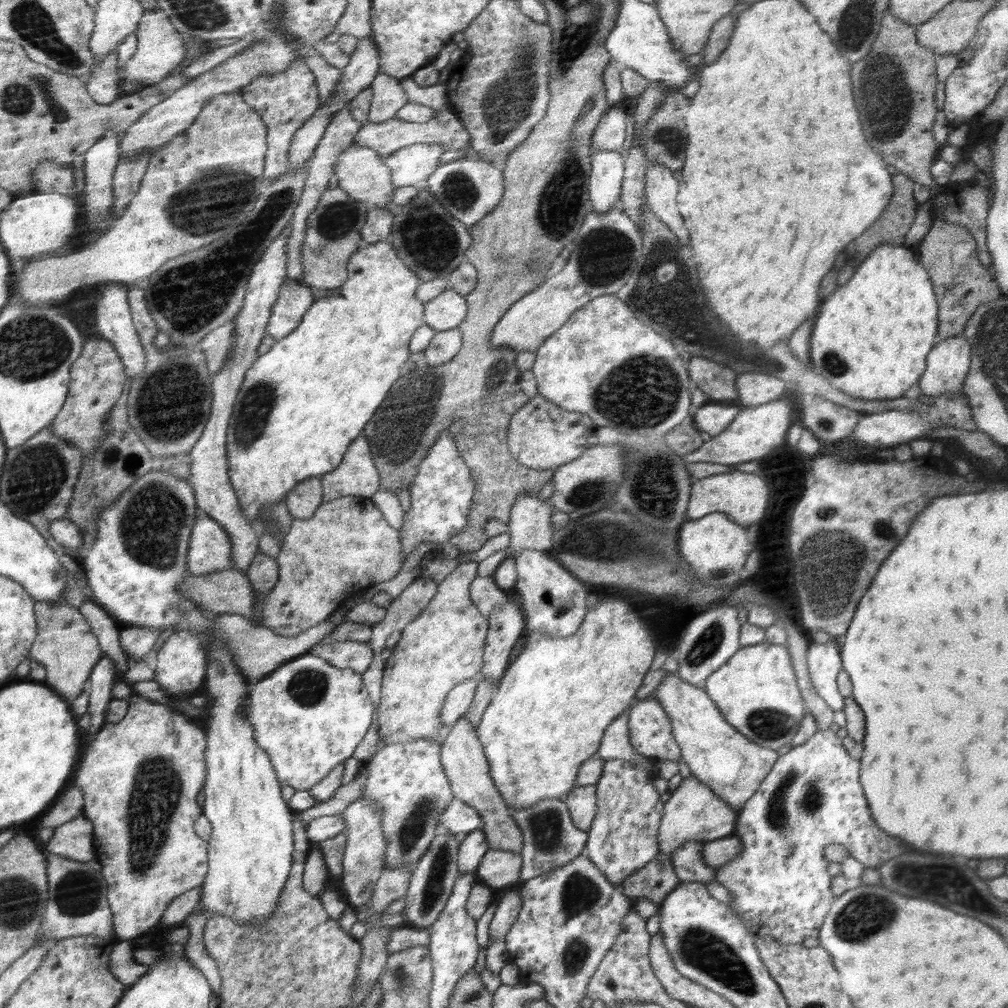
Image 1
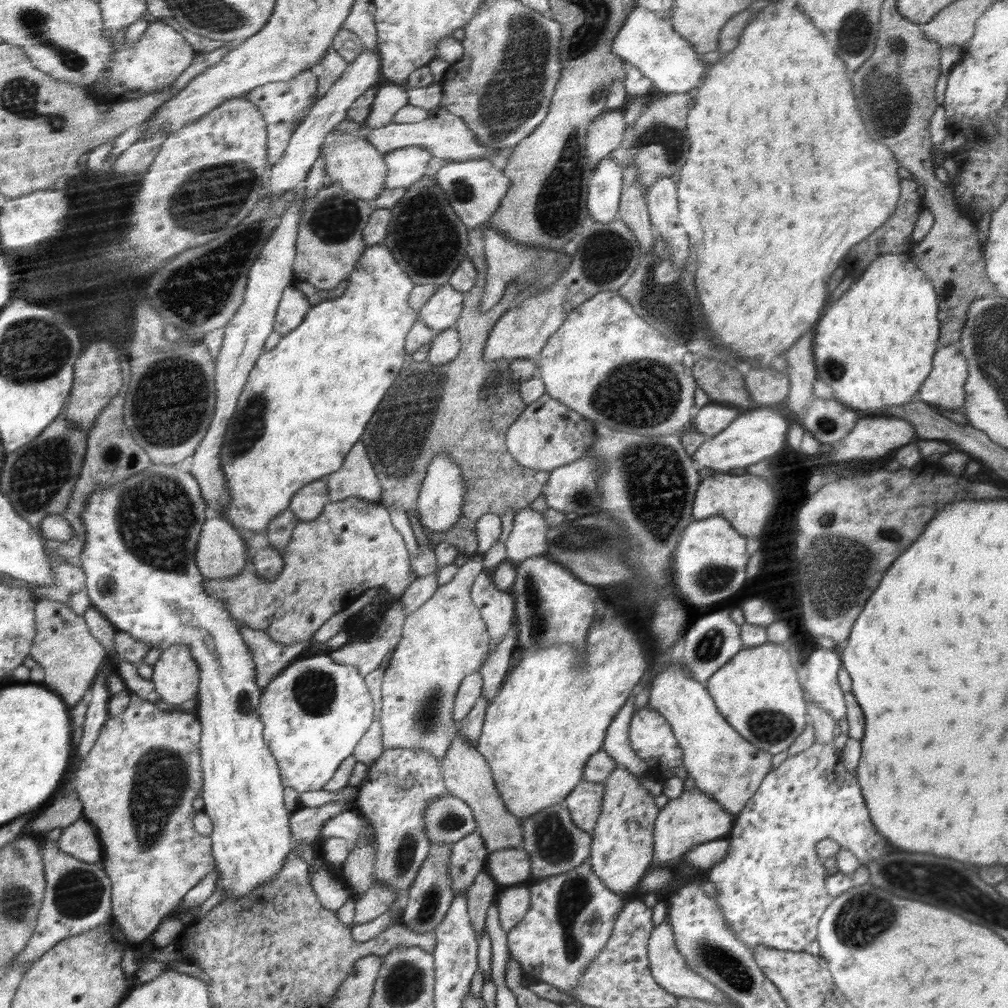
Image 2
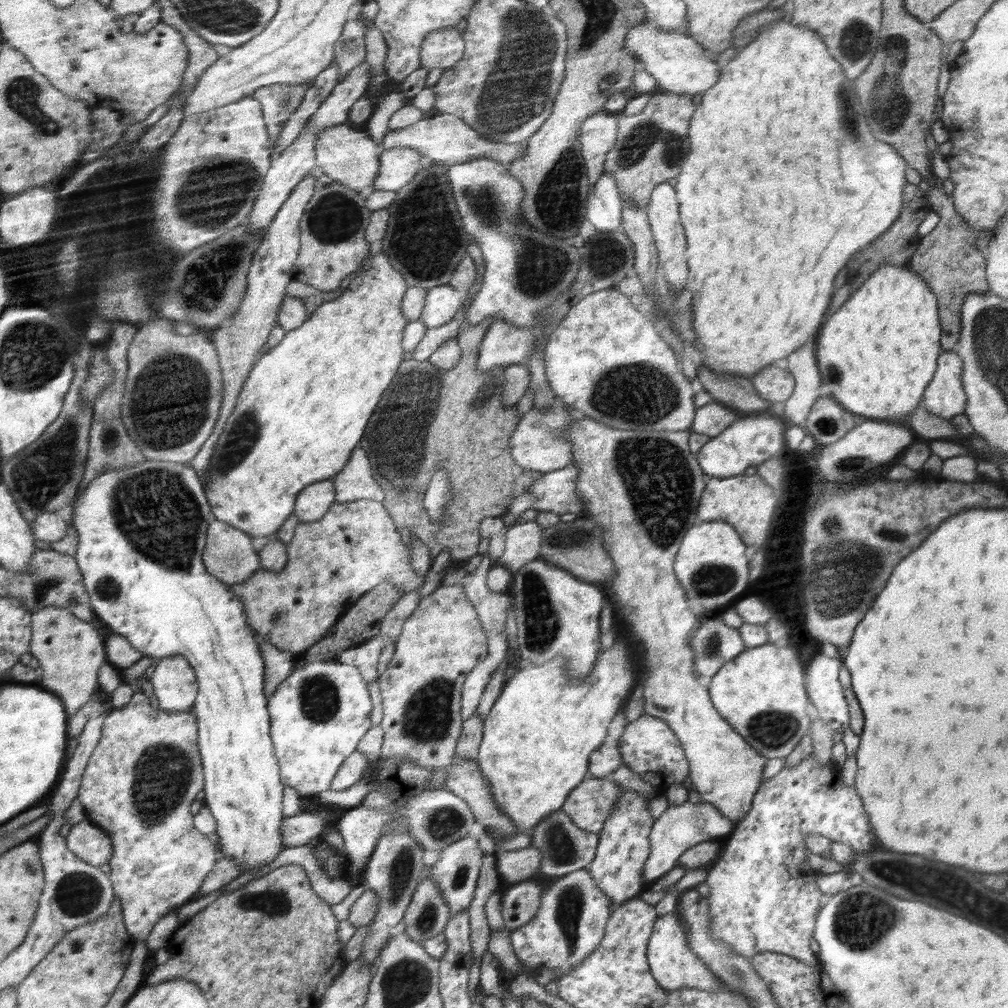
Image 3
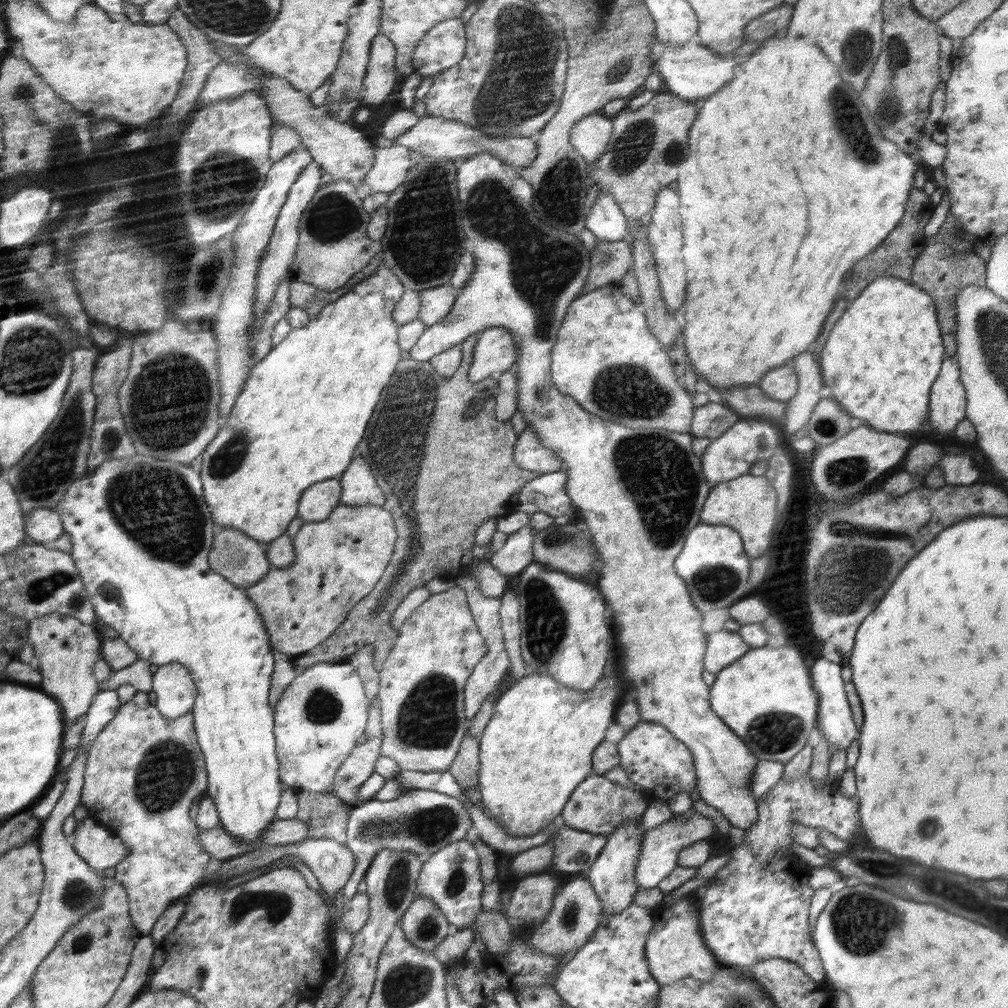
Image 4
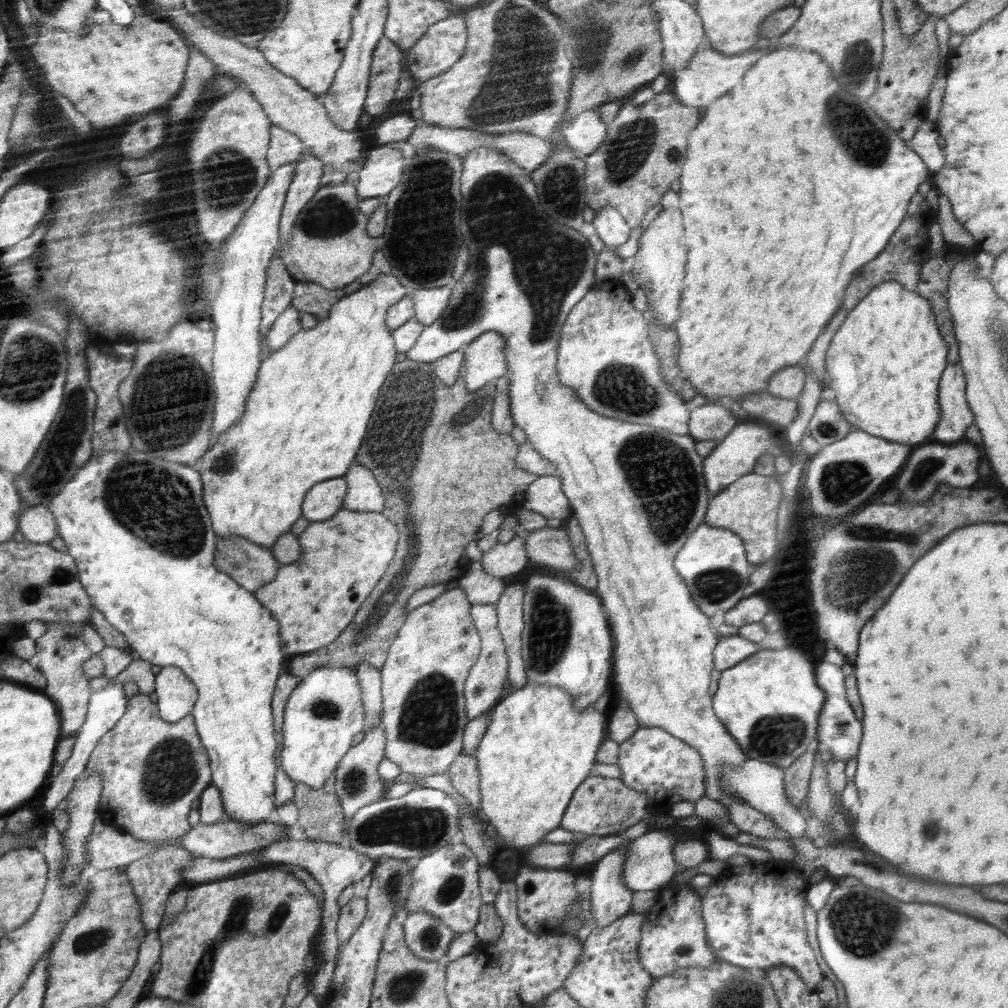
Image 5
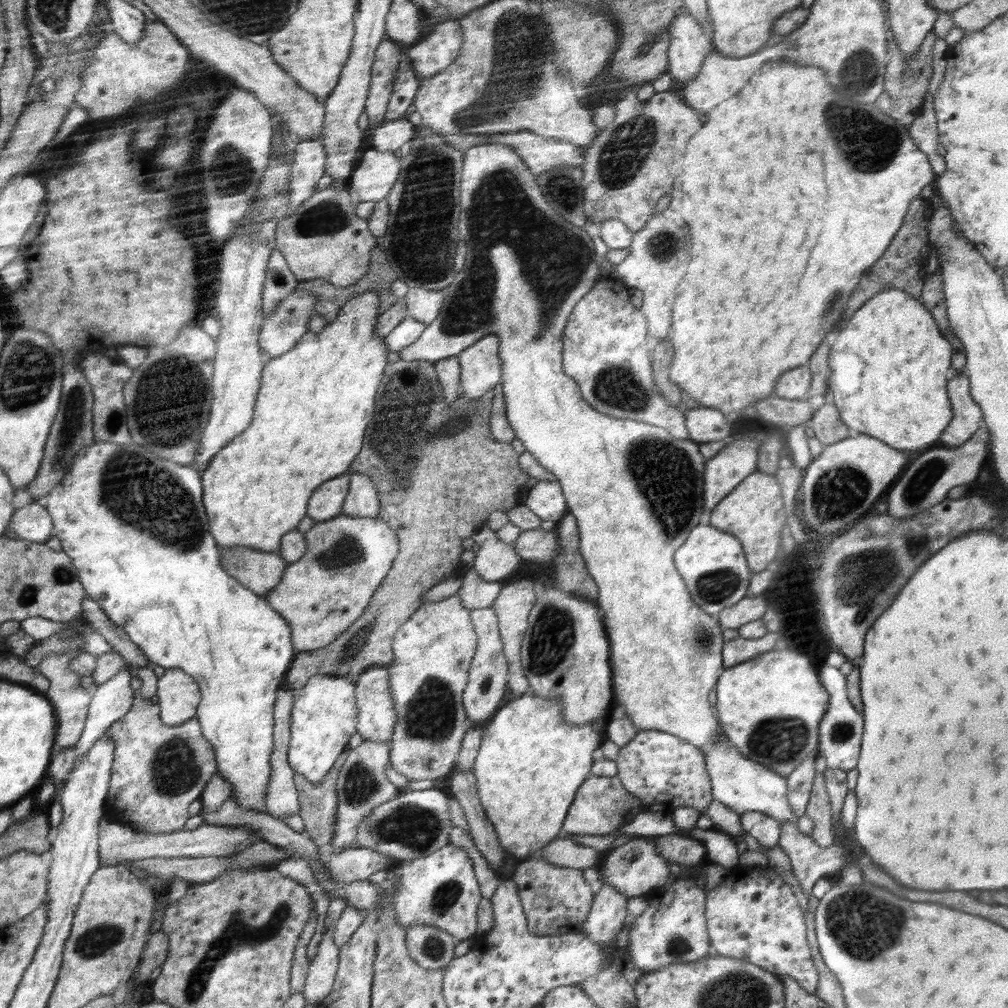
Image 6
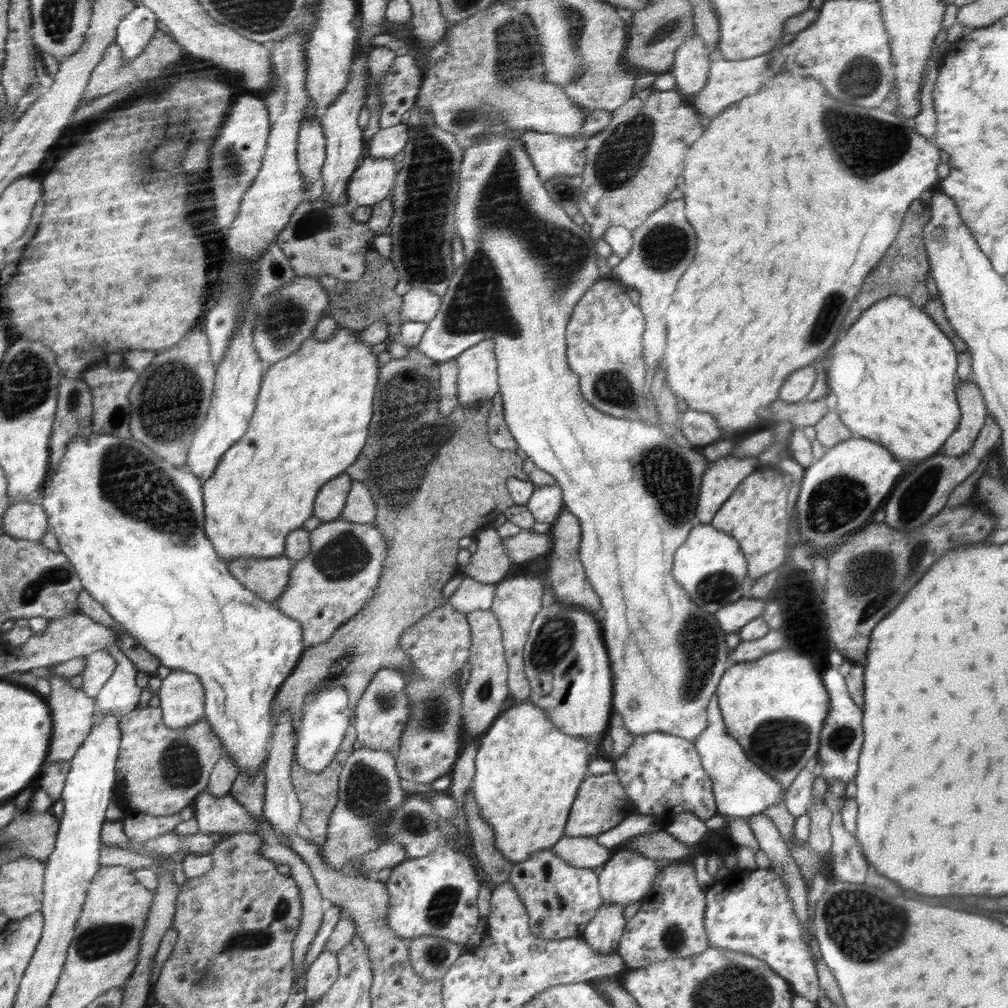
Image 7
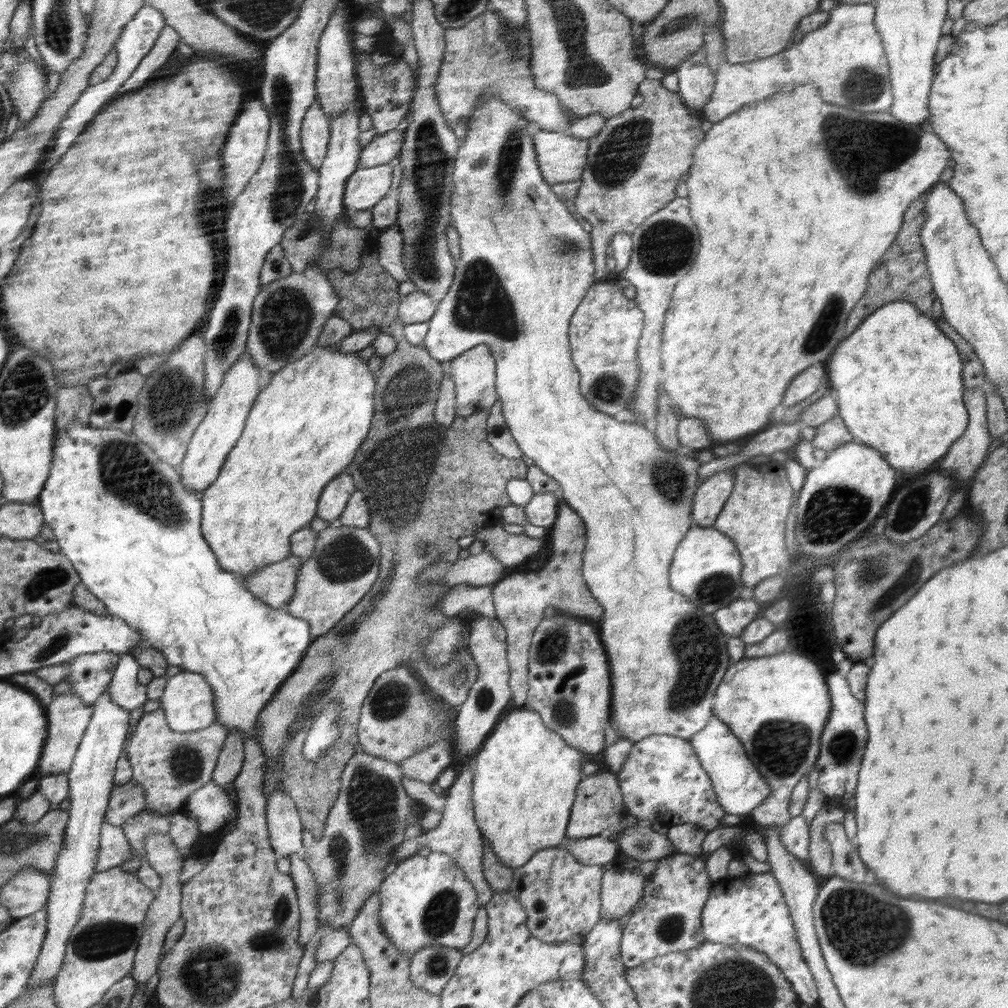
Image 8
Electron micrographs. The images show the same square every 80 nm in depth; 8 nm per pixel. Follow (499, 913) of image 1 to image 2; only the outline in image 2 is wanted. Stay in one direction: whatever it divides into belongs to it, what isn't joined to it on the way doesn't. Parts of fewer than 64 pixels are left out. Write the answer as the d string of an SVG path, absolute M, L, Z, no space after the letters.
M521 884L501 888L497 897L500 926L504 932L512 930L525 917L531 905L530 891Z

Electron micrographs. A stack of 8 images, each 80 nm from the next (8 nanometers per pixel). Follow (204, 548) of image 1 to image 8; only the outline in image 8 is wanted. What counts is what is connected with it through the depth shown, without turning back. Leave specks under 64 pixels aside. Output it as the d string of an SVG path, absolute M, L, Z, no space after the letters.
M288 556L284 562L264 566L241 581L257 599L268 606L285 609L288 602L292 602L299 570L306 560L307 557Z

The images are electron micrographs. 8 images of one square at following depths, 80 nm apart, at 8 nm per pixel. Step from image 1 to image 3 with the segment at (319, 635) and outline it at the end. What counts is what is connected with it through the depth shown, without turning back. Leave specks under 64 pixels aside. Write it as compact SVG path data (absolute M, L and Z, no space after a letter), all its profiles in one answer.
M258 638L258 641L260 641L264 661L266 661L266 676L264 676L266 677L266 695L271 697L280 682L292 672L298 657L293 652L281 651L263 639Z

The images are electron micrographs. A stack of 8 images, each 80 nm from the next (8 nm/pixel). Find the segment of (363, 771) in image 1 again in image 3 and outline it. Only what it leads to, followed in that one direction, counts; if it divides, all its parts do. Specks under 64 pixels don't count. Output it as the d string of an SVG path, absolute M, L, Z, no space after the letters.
M298 813L283 818L283 843L286 847L309 844L310 840L319 839L325 827L324 817L316 813Z

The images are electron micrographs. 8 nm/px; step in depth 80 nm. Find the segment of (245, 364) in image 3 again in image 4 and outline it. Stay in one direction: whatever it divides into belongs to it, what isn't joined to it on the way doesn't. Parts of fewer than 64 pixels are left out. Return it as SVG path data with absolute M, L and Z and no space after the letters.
M312 161L307 168L301 173L301 176L297 178L297 181L294 185L291 186L291 192L288 193L287 200L283 204L282 212L279 214L279 218L275 224L274 233L271 236L270 245L267 246L267 249L264 249L264 260L260 262L259 274L258 274L258 287L255 288L255 313L253 314L253 321L251 324L251 333L249 334L249 338L251 338L251 346L255 346L258 344L259 332L261 332L261 322L265 320L265 316L267 316L267 308L271 306L271 302L273 298L275 298L275 292L277 292L277 288L279 288L279 284L283 282L283 280L290 276L288 270L291 269L291 263L293 262L293 258L296 257L298 244L299 244L299 220L300 217L303 216L304 209L310 204L312 200L314 200L315 194L318 192L320 188L322 188L322 184L320 183L320 177L324 174L324 170L321 166L316 162Z

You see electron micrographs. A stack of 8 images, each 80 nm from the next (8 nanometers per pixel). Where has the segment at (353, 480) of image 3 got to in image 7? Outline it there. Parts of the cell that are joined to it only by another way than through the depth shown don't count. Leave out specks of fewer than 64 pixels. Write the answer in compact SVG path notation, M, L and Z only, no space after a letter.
M354 482L342 518L348 522L370 524L374 522L377 514L378 508L375 506L370 490L362 486L362 482Z

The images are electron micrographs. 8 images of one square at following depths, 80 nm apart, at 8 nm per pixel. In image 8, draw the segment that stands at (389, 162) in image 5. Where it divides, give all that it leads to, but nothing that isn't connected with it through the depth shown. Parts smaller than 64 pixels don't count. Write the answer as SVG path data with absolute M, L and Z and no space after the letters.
M388 163L359 168L347 182L345 205L349 211L371 210L383 200L392 184L392 168Z

